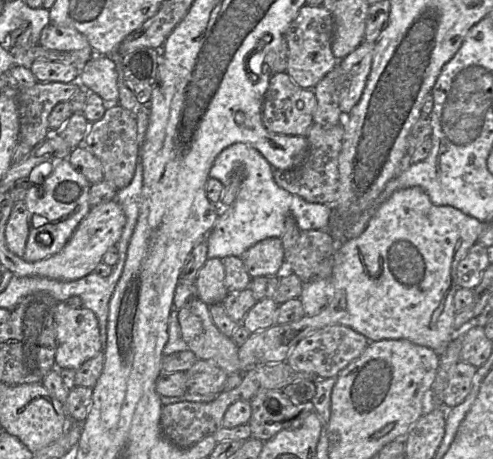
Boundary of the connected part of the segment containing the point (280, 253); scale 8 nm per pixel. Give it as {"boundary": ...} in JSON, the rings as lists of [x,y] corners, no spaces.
{"boundary":[[[267,238],[250,247],[240,257],[251,278],[280,276],[285,271],[285,251],[281,238]]]}

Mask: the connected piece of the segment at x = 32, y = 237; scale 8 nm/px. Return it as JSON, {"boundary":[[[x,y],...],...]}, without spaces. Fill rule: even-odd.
{"boundary":[[[65,159],[58,162],[52,172],[44,178],[42,183],[30,186],[27,189],[24,202],[28,210],[29,235],[26,242],[25,252],[22,259],[28,262],[37,262],[60,252],[68,242],[81,220],[89,213],[90,182],[78,172],[71,163]],[[32,215],[45,217],[48,222],[35,228]],[[47,232],[52,237],[50,244],[42,244],[38,234]]]}

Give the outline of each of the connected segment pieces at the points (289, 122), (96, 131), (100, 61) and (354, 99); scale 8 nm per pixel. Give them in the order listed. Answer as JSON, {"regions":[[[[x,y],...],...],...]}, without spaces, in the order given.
{"regions":[[[[286,72],[272,74],[264,97],[262,121],[272,133],[307,137],[313,122],[317,100],[314,91],[298,86]]],[[[121,105],[107,109],[99,121],[90,123],[82,145],[100,160],[105,181],[117,190],[130,184],[140,158],[137,119],[133,111],[126,110]]],[[[94,55],[80,67],[79,84],[89,93],[98,94],[103,100],[118,101],[118,72],[113,59]]],[[[362,42],[353,52],[339,61],[345,75],[344,86],[338,96],[343,116],[347,116],[359,102],[372,67],[374,44]]]]}

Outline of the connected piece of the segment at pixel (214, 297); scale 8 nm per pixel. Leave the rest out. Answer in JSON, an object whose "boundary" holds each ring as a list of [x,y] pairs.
{"boundary":[[[207,259],[195,281],[195,295],[208,306],[223,303],[229,291],[225,285],[222,259]]]}

